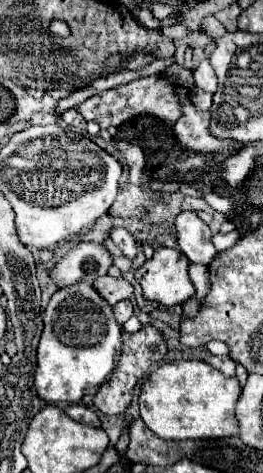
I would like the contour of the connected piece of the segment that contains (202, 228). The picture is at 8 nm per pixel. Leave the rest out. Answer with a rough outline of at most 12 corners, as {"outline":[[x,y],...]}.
{"outline":[[195,212],[175,218],[179,250],[209,264],[217,250],[209,226]]}

